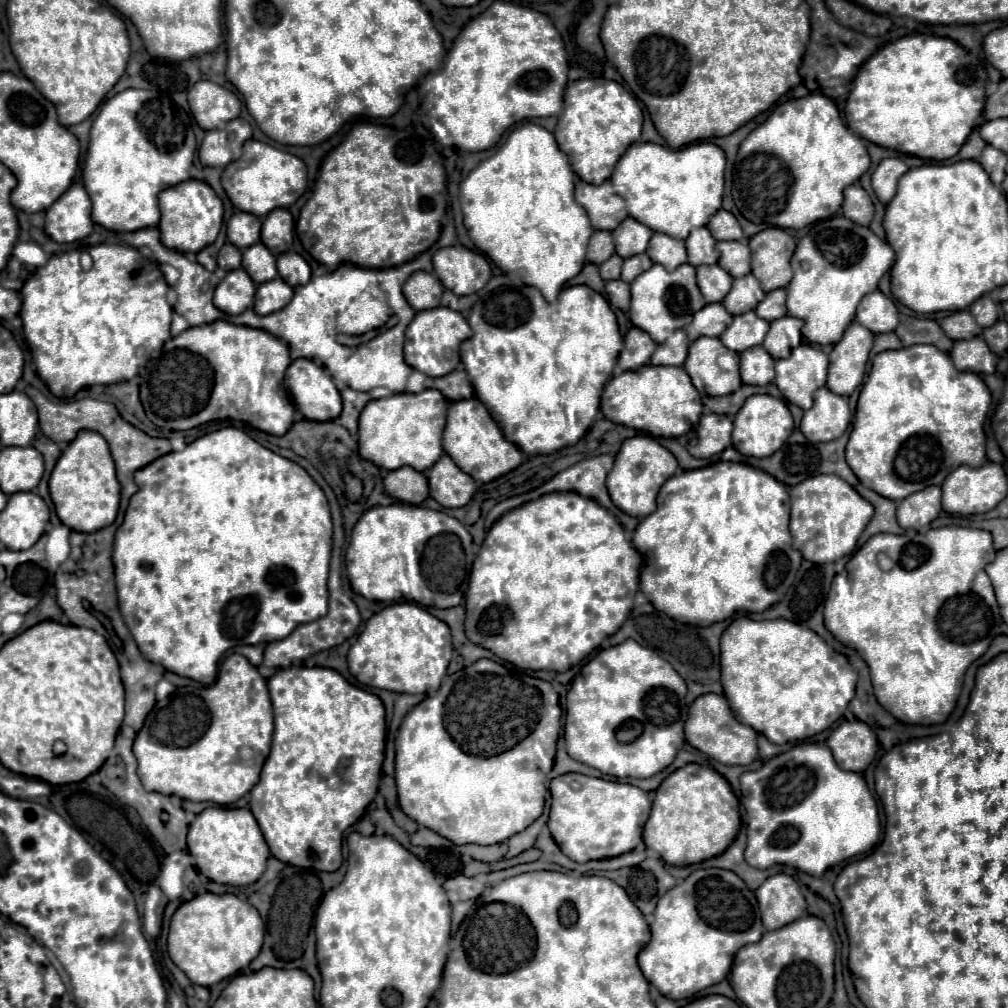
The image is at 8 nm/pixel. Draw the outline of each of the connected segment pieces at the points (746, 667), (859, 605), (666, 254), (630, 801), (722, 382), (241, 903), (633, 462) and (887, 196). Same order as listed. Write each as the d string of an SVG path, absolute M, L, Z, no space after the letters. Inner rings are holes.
M741 616L721 636L721 684L733 708L733 716L767 736L773 744L807 740L827 730L847 710L847 704L855 696L855 682L857 672L851 668L849 660L801 624L789 620L755 622Z
M943 526L943 528L921 530L921 532L907 530L903 536L895 536L895 534L877 534L877 536L871 536L853 554L853 558L847 562L845 572L835 576L835 580L831 584L831 590L829 590L829 596L825 600L825 610L823 610L825 628L841 644L855 648L857 654L867 662L869 672L871 672L871 682L873 682L873 692L875 692L877 702L887 712L891 712L897 720L901 720L905 724L921 724L921 726L943 724L949 718L949 714L953 712L953 708L955 708L955 702L957 702L959 692L961 692L961 686L963 686L965 670L969 668L971 662L975 662L979 656L983 656L987 652L989 644L993 642L993 638L1001 634L1003 620L999 616L999 606L997 606L997 600L995 600L995 592L993 592L993 586L991 586L991 580L985 574L985 566L991 564L993 560L995 560L995 548L993 548L993 538L991 538L989 532L985 532L985 530L973 530L973 528L961 528L961 526ZM879 552L885 552L893 560L895 566L889 572L883 572L877 566L877 554Z
M655 232L649 240L647 256L655 264L663 264L665 268L677 268L687 262L687 252L685 252L685 242L671 238L667 234Z
M565 774L551 780L549 830L565 856L575 862L615 858L635 850L641 842L641 828L649 818L649 794L637 786L615 780L591 778L583 774Z
M697 338L695 342L691 342L689 346L689 356L687 356L687 362L685 362L685 370L689 372L695 388L701 392L701 394L707 394L707 396L727 396L727 394L733 394L735 390L741 388L741 378L739 378L739 370L723 370L719 366L719 356L723 354L731 354L719 338Z
M199 894L181 904L171 918L167 936L167 952L185 976L199 986L213 986L245 966L259 954L263 944L263 920L259 912L235 894Z
M633 436L627 438L621 446L621 450L615 456L615 466L607 476L607 488L609 488L609 496L613 500L613 504L623 510L629 516L635 518L643 518L649 516L649 512L653 512L653 508L657 508L655 498L657 492L661 488L661 484L671 478L673 474L677 474L679 464L675 460L675 456L663 448L657 440L653 440L651 436Z
M885 158L877 170L873 172L871 176L871 184L873 184L873 190L877 194L877 198L887 204L893 196L895 196L895 190L897 190L897 182L899 178L907 172L907 164L899 158Z

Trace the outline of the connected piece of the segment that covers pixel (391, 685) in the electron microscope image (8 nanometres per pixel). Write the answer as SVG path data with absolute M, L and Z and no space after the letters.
M401 602L383 608L367 620L365 630L349 648L349 672L359 684L405 694L435 692L447 672L453 654L451 632L445 622L431 616L419 604Z

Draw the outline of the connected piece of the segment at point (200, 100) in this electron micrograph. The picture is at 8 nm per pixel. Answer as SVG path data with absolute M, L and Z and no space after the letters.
M199 80L189 88L187 98L193 118L203 130L223 128L241 112L241 100L231 90L209 80Z

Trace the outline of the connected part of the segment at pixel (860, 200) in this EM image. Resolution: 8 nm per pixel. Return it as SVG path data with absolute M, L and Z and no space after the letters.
M851 184L849 188L845 188L845 202L841 214L855 224L869 226L869 222L873 220L873 202L869 194L861 188L861 184Z

